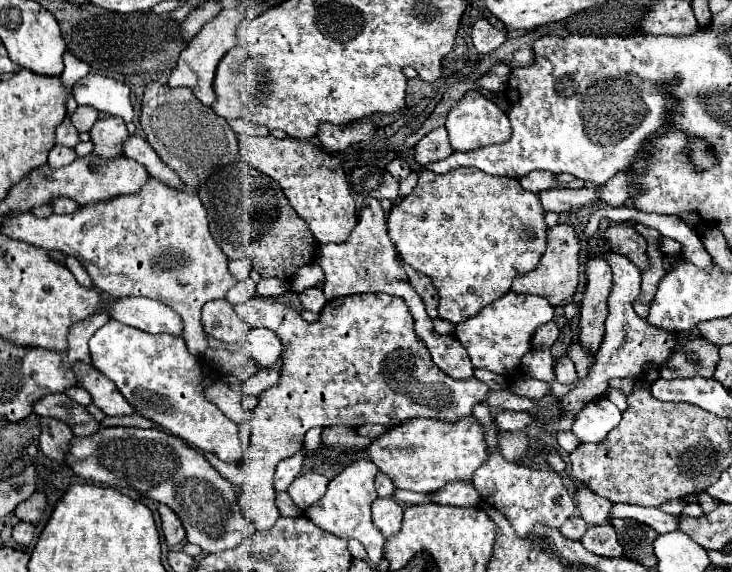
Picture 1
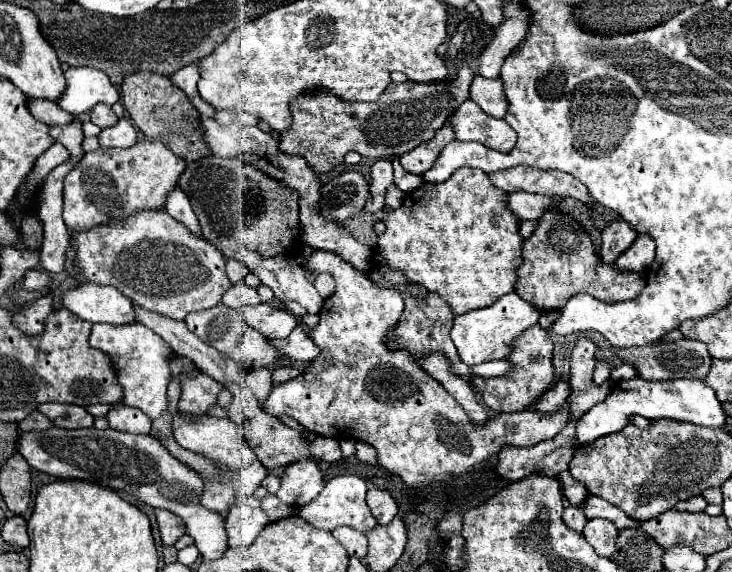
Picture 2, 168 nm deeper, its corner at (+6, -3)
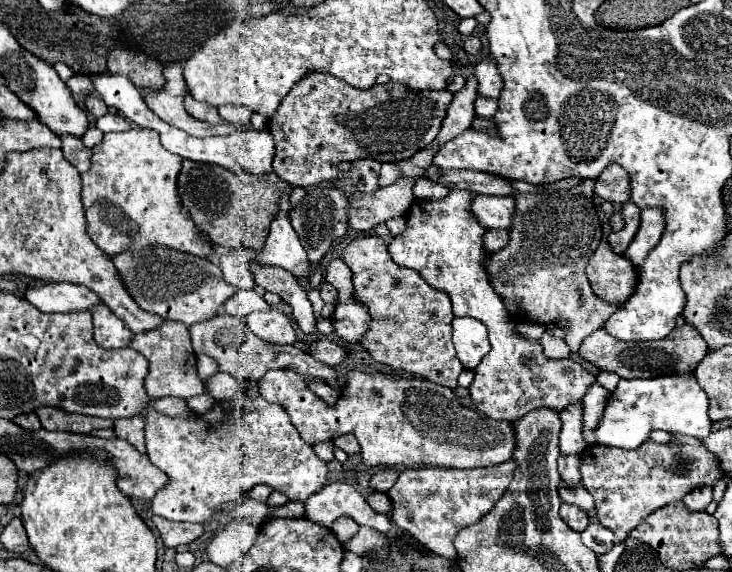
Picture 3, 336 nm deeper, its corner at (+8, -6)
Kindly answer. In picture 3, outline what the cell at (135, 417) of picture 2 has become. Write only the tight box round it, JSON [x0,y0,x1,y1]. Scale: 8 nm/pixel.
[114,416,146,452]

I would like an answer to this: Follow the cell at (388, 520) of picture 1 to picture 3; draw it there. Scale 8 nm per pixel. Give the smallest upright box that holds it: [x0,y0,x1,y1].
[368,490,392,514]

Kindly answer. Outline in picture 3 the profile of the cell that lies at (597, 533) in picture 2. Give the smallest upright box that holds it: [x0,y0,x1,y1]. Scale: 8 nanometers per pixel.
[580,520,614,556]

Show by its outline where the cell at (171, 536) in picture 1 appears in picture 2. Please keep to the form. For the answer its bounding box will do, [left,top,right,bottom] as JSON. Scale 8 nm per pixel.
[156,509,186,547]

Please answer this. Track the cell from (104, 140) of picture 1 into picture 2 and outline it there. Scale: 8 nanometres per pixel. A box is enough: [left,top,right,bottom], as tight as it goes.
[90,105,118,129]

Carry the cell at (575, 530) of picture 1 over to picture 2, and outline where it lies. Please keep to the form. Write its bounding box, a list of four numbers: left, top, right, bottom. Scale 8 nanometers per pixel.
[562,507,588,533]

